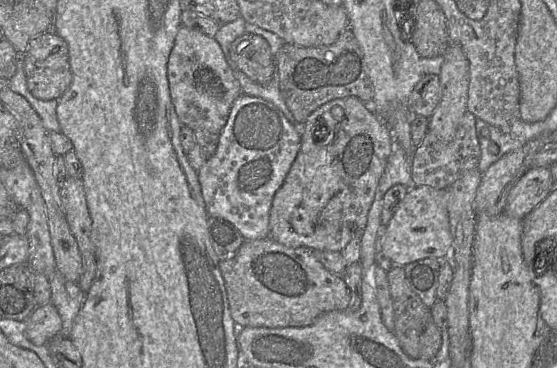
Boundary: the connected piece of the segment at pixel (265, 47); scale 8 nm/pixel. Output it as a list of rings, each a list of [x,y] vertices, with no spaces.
[[[244,33],[230,46],[230,56],[241,72],[260,85],[271,82],[274,72],[274,56],[268,42],[259,35]]]

